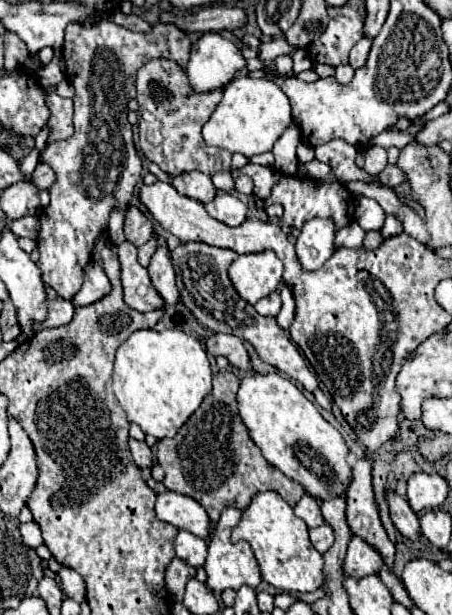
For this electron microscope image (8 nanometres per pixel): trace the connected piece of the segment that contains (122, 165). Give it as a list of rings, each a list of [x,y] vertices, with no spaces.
[[[70,23],[66,27],[64,41],[64,61],[66,61],[66,77],[74,85],[74,135],[50,143],[42,153],[42,161],[52,167],[56,173],[54,185],[48,189],[50,205],[40,213],[40,233],[38,233],[38,269],[42,271],[44,285],[52,287],[62,299],[72,299],[82,283],[84,283],[84,265],[92,257],[94,241],[100,231],[108,225],[110,211],[120,205],[128,205],[132,193],[138,185],[138,177],[142,171],[142,161],[132,143],[132,125],[128,123],[128,107],[126,103],[136,97],[136,71],[154,57],[174,59],[180,67],[188,63],[190,55],[190,39],[188,33],[178,31],[178,27],[166,27],[162,23],[154,25],[148,33],[134,33],[114,23],[94,23],[90,27],[82,23]]]

